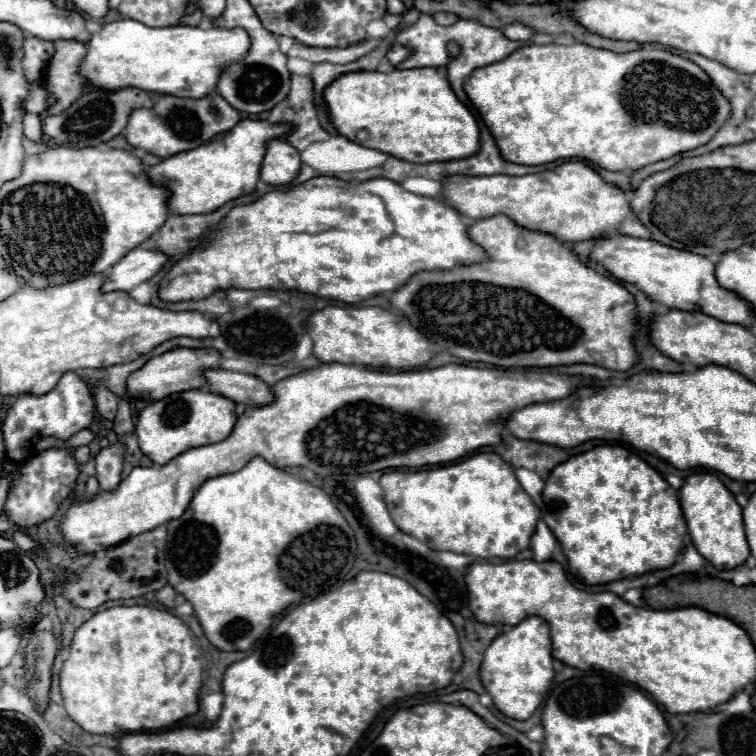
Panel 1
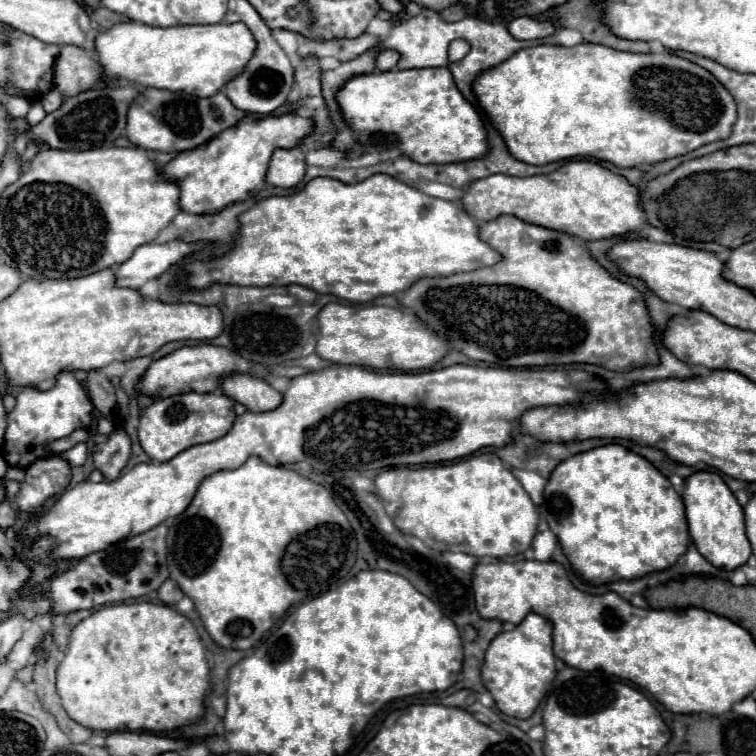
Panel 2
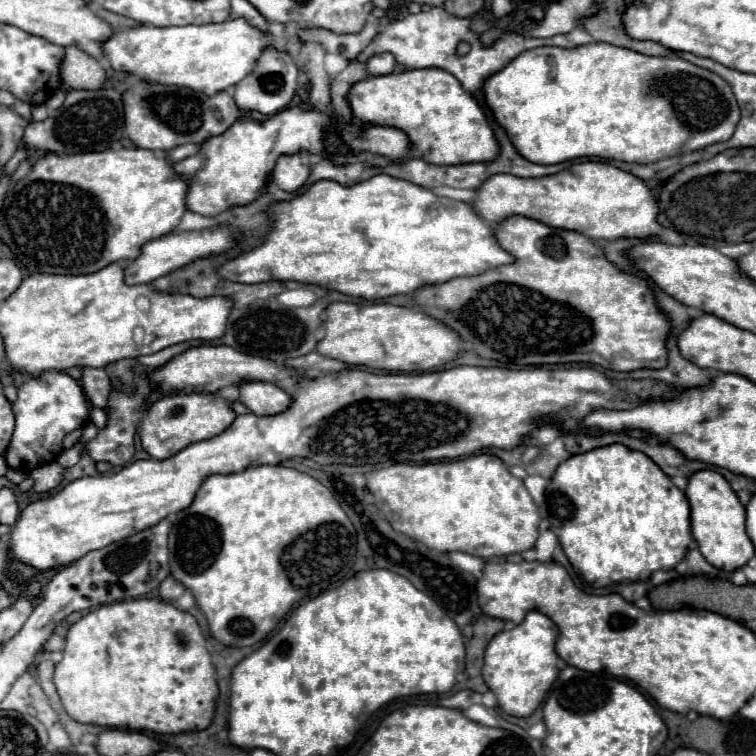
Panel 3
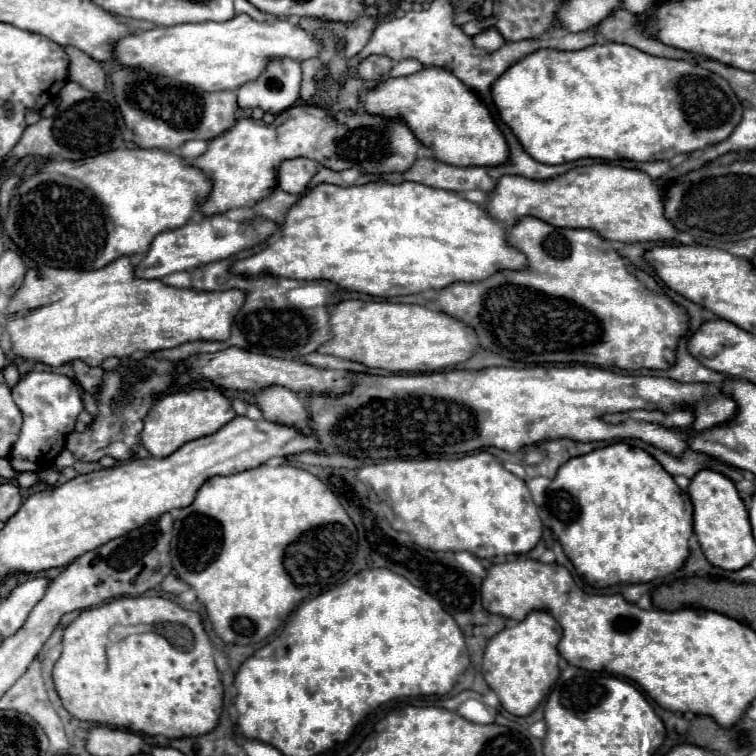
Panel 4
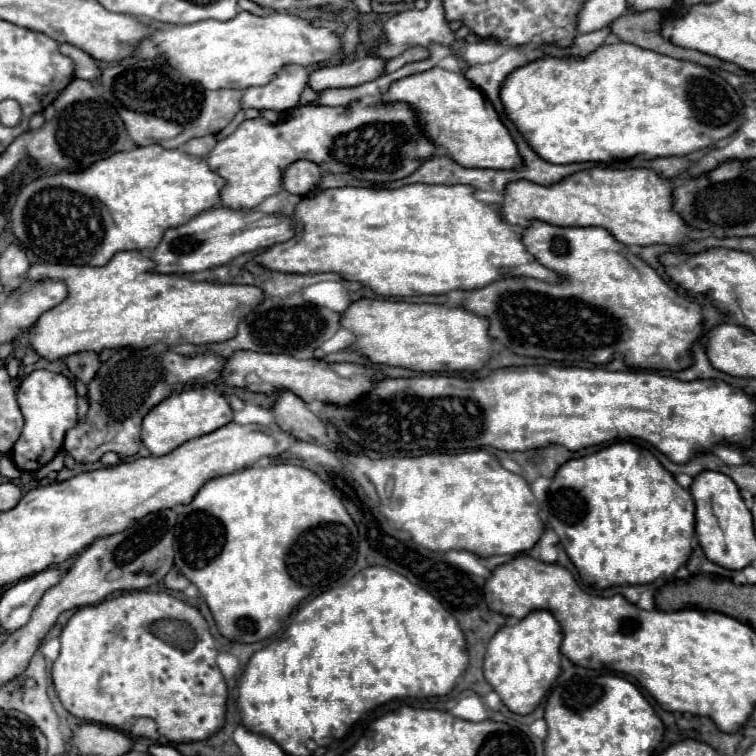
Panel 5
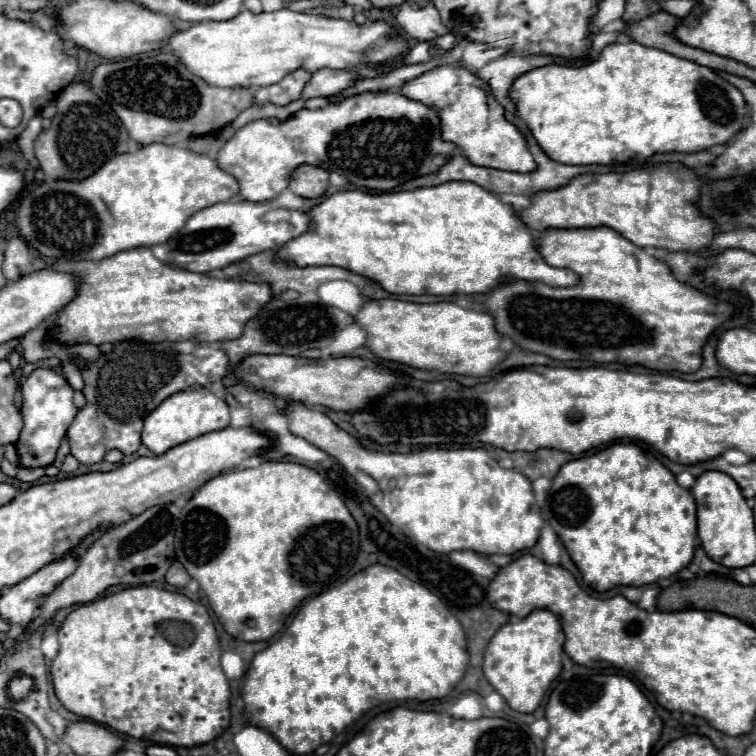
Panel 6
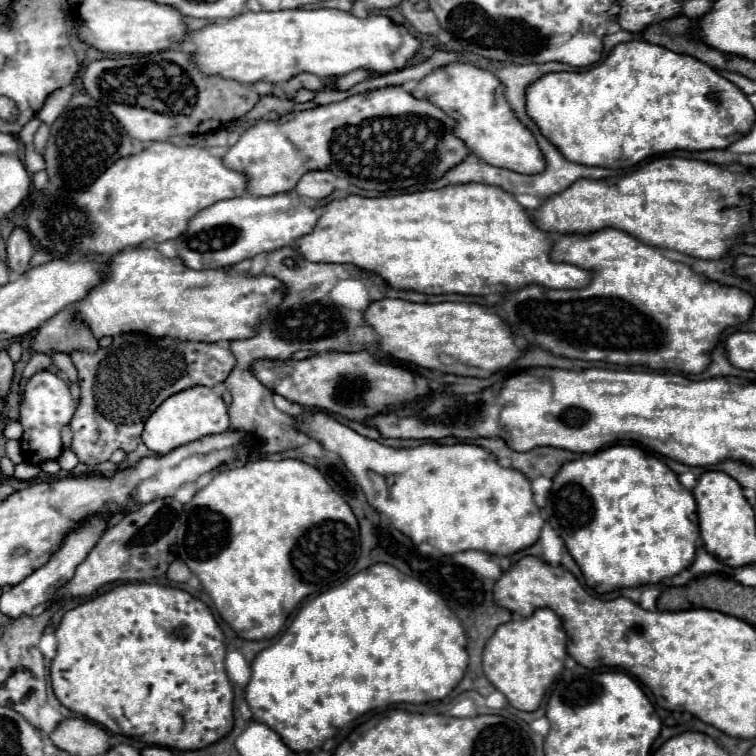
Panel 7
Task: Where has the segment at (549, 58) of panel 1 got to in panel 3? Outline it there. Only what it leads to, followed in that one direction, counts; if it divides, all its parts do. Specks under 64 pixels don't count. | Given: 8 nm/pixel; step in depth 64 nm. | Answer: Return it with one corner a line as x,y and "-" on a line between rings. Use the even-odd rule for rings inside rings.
596,42
576,48
542,46
518,54
500,72
484,80
484,98
516,152
534,164
558,164
576,158
604,158
650,164
724,142
734,134
740,108
730,86
710,70
678,56
646,56
628,48

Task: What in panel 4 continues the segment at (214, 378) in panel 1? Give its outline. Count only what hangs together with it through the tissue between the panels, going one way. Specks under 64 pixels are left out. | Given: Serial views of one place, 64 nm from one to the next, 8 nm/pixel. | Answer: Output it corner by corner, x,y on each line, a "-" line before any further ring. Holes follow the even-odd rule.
266,386
256,392
254,398
266,420
278,424
300,424
300,428
308,428
308,412
304,412
304,402
294,392
282,386

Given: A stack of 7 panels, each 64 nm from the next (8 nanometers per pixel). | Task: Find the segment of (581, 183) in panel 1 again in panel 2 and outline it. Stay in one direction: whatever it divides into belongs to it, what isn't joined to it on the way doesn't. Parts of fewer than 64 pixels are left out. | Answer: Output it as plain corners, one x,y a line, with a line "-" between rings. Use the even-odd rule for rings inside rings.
572,160
550,174
516,178
508,174
492,174
474,180
462,190
460,204
474,220
494,220
500,214
516,216
528,224
558,230
582,240
614,238
646,224
638,206
638,188
630,186
622,176
612,174
596,162

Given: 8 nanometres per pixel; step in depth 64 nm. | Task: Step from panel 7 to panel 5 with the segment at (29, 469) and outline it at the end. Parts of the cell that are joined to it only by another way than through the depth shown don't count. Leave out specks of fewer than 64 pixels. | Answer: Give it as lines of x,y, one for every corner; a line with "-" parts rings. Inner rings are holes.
62,450
56,458
53,458
48,464
45,464
38,471
33,473
34,479
41,480
52,472
59,472
64,466
64,454
66,454
66,450

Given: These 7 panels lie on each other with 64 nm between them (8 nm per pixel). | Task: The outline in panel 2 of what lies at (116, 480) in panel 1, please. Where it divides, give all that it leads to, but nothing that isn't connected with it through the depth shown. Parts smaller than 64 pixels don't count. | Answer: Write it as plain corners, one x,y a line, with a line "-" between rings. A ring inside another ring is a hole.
116,428
108,442
98,444
92,452
94,466
102,472
106,482
112,482
120,476
120,470
126,466
130,456
130,438
124,428

